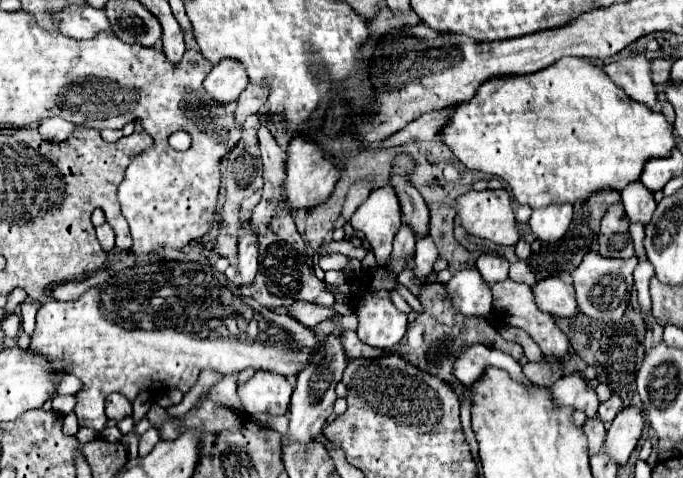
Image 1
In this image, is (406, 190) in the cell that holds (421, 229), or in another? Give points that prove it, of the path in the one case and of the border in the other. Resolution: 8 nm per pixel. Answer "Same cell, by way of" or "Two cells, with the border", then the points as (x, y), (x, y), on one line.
Same cell, by way of (421, 213)

